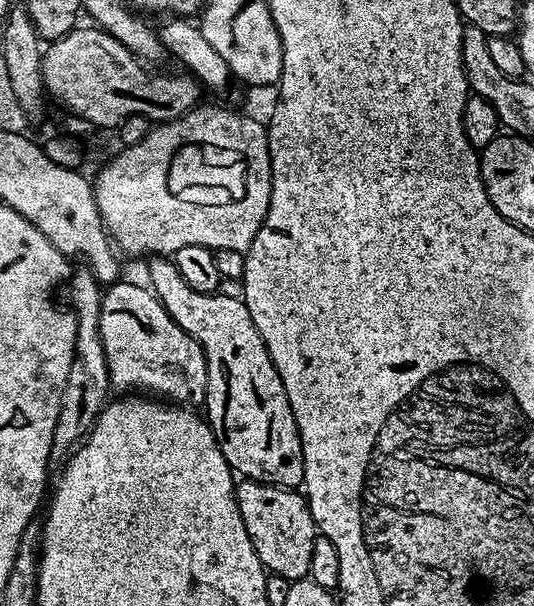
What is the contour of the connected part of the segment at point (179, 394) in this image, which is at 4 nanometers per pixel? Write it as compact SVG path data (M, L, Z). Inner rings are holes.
M115 282L103 291L100 310L100 338L104 342L111 385L115 389L122 388L118 390L130 390L133 389L130 388L133 384L139 384L142 387L139 389L155 388L156 391L163 392L158 394L179 406L205 405L208 370L202 347L184 330L180 330L180 326L166 313L164 306L149 287L141 288L138 284L122 283Z

